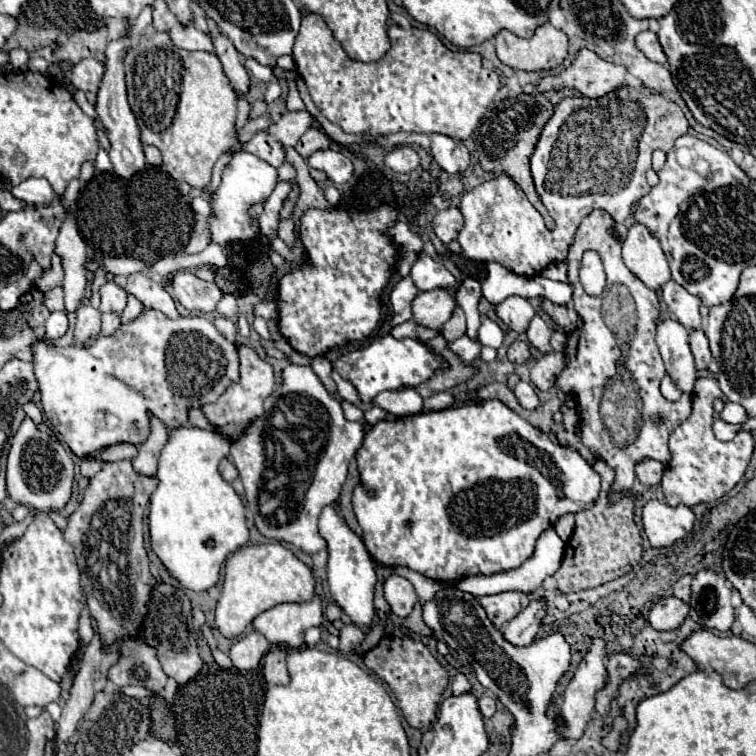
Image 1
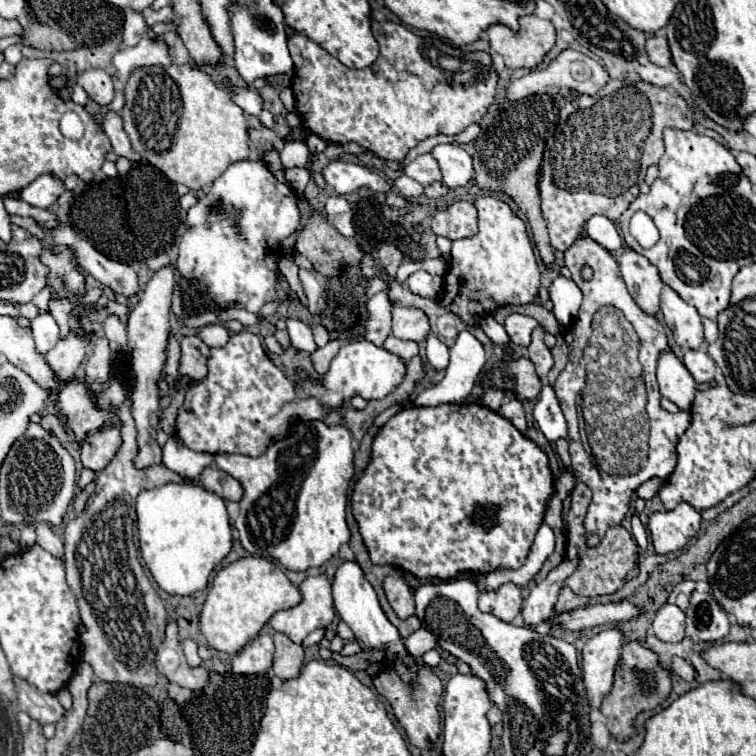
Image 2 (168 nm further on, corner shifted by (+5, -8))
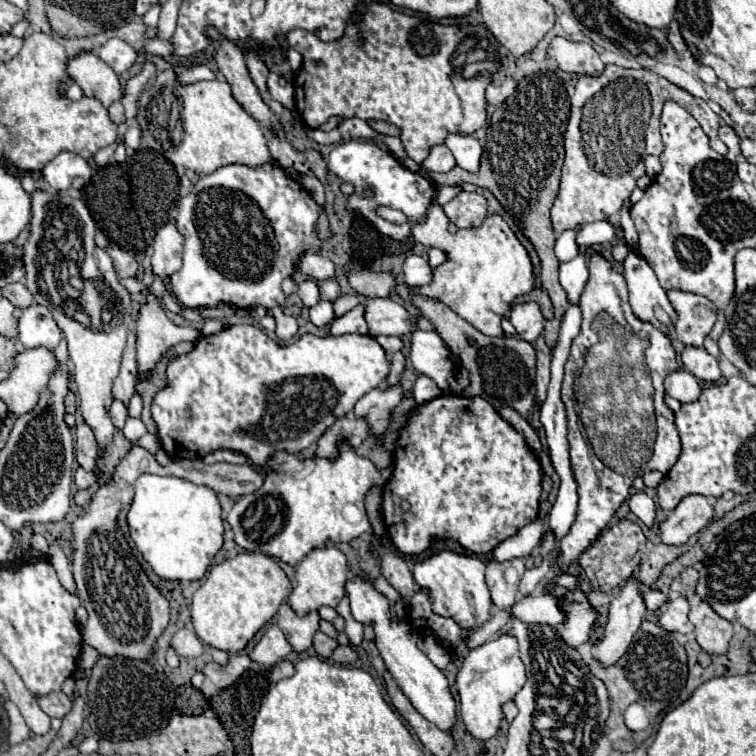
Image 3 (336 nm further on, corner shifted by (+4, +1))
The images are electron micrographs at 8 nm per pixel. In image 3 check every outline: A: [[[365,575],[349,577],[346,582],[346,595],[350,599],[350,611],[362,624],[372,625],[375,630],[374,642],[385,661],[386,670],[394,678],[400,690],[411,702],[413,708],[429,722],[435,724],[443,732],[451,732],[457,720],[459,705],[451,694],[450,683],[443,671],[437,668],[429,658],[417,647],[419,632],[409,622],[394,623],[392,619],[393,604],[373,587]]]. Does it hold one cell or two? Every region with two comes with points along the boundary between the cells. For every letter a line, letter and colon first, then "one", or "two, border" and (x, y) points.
A: one

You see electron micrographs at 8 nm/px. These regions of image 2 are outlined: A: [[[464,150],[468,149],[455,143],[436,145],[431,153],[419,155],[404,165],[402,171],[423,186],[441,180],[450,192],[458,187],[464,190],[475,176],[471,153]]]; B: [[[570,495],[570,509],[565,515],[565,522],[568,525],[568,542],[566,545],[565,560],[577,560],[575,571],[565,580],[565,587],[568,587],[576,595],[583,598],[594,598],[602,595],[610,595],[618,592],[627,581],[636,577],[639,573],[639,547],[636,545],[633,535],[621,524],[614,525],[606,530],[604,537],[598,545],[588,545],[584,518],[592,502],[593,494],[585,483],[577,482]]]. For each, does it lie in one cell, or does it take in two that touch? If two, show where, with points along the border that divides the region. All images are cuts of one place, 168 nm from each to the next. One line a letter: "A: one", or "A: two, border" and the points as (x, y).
A: two, border (431, 153), (437, 163), (441, 179)
B: one

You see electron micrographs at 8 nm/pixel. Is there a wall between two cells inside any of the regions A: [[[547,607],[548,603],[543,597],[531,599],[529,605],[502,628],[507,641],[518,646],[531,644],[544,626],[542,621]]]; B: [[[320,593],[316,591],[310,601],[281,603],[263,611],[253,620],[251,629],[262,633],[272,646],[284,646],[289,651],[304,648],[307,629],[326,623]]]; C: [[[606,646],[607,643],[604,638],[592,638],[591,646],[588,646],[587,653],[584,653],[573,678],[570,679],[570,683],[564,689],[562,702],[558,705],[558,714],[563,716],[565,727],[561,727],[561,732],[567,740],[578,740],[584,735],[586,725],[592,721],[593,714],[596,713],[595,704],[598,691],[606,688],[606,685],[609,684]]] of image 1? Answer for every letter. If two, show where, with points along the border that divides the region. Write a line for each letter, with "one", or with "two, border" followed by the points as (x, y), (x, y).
A: one
B: one
C: one

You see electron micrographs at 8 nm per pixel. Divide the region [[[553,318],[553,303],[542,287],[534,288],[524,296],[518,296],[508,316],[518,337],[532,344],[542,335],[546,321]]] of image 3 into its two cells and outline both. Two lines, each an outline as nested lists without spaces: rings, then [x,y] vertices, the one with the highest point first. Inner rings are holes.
[[[534,288],[531,292],[525,294],[524,296],[518,296],[515,303],[528,303],[533,302],[539,306],[541,313],[543,314],[546,321],[553,320],[554,318],[554,306],[549,299],[549,295],[544,289]]]
[[[533,302],[512,305],[508,320],[515,327],[518,337],[532,344],[540,338],[546,324],[539,306]]]

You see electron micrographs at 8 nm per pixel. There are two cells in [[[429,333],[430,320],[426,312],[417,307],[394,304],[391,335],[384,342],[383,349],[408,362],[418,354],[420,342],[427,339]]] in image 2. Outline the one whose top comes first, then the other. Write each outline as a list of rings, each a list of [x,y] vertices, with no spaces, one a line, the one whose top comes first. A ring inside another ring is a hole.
[[[394,304],[392,308],[391,334],[402,340],[421,342],[431,333],[426,312],[417,307]]]
[[[391,334],[384,342],[383,349],[398,355],[402,360],[408,362],[414,355],[418,354],[420,342],[398,339],[398,337],[394,337],[394,334]]]

